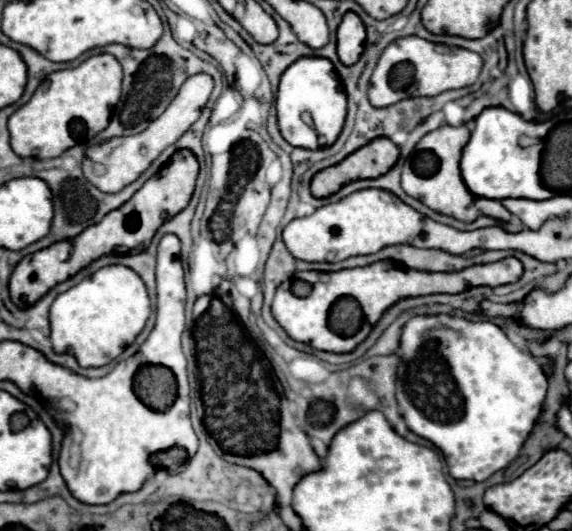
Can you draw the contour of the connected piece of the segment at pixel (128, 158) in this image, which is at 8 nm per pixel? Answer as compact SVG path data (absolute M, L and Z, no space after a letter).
M205 73L193 75L181 85L177 97L169 103L165 113L161 117L157 117L145 131L131 135L131 137L113 137L113 139L109 139L101 145L89 147L87 153L85 153L87 159L93 161L93 163L101 163L105 167L105 173L93 175L93 177L87 177L87 179L103 193L119 193L121 189L125 189L159 157L159 153L165 147L173 145L199 119L201 109L205 107L207 99L211 95L211 89L213 89L213 79L209 75L205 75Z

